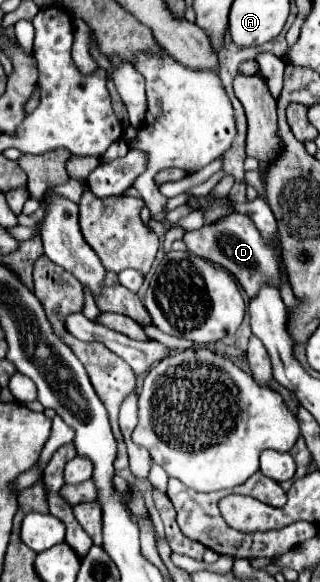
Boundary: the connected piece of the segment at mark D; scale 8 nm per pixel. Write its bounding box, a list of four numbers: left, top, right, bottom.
[183,212,279,298]

